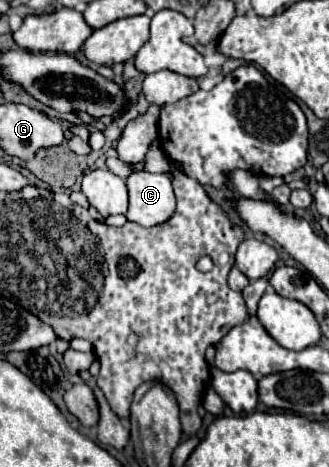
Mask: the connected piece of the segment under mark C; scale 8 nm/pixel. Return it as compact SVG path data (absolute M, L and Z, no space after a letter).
M132 172L126 186L130 200L126 218L130 222L140 226L156 226L174 214L176 200L168 174Z

